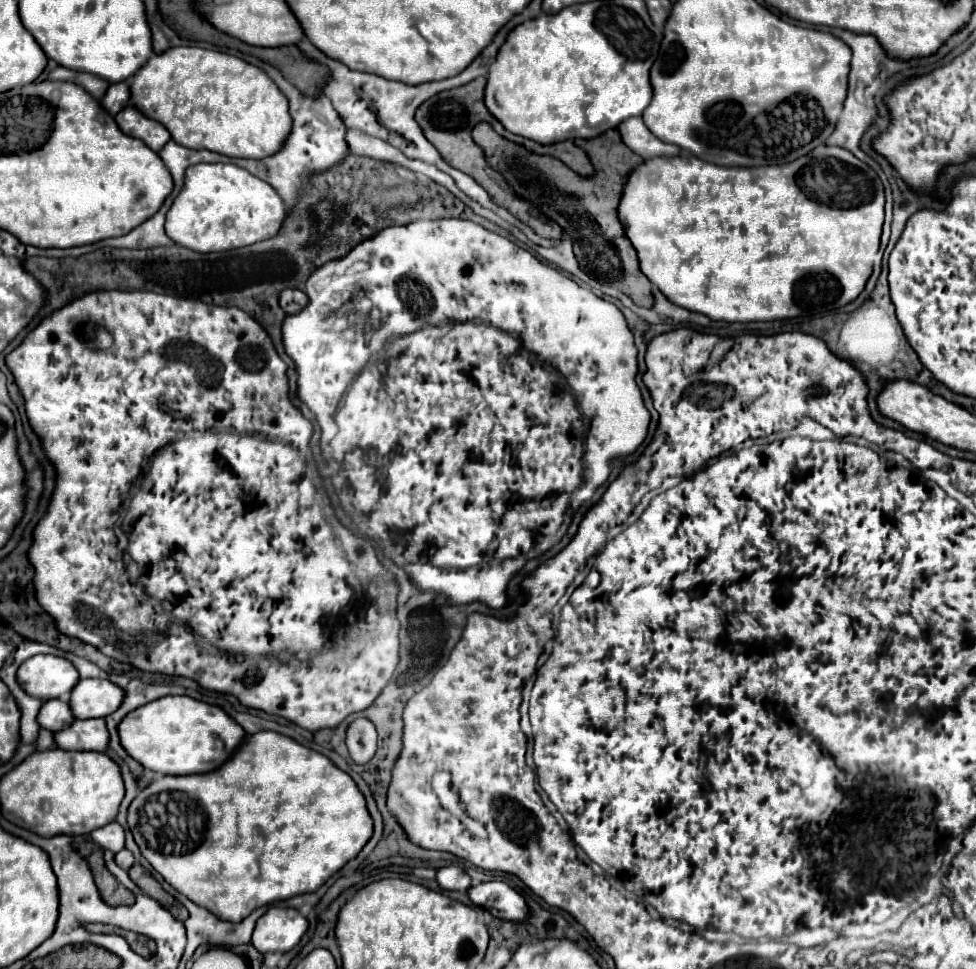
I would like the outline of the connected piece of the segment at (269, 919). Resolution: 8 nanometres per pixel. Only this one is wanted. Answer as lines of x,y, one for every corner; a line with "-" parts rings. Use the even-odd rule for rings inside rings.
270,907
256,923
252,945
260,953
286,953
300,943
306,929
308,921
296,909

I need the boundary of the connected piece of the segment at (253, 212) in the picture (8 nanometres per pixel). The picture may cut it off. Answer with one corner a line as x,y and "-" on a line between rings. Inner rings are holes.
198,163
186,169
184,189
174,199
164,229
176,245
198,253
218,253
222,249
240,249
274,237
284,217
284,201
266,181
232,163

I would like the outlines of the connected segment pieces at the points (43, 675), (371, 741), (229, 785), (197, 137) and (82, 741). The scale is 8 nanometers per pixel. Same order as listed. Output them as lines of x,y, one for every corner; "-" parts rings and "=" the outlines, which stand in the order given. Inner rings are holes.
34,655
18,669
22,689
42,701
70,693
78,681
78,669
68,659
56,655
=
360,717
352,721
346,729
346,745
354,763
368,763
376,753
376,729
374,725
=
274,731
248,735
234,757
216,771
152,781
132,801
128,827
148,863
176,891
234,923
262,905
314,893
352,861
374,833
366,799
352,777
322,753
=
174,47
166,53
152,55
130,81
132,105
146,117
160,121
170,131
172,139
188,149
208,149
240,159
262,159
282,149
282,141
286,141
286,133
290,133
290,111
284,93
260,67
228,53
202,47
=
76,719
74,725
56,733
54,739
62,749
68,751
106,751
110,733
106,729
106,719

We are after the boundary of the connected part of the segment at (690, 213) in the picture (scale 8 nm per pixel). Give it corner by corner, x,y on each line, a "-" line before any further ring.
818,145
810,155
804,155
786,165
770,165
770,167
718,167
706,163
698,157
658,157
648,159
644,165
636,167
626,183
620,207
620,221
626,227
626,235
630,237
634,249
638,251
642,273
670,299
674,305
684,307
694,313
702,313
712,321
728,321
728,323
750,323
750,321
782,321
808,315
810,319
826,315
852,303
862,291
872,275
872,259
880,247
880,233
884,223
884,187
876,171
860,161
854,153
842,147

